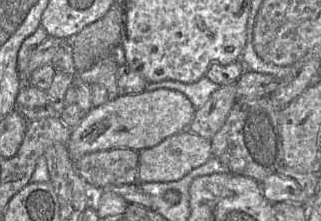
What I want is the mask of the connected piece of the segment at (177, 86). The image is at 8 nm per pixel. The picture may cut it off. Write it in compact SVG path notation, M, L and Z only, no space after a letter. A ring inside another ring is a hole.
M202 77L194 83L183 83L175 80L163 80L160 82L148 82L145 86L145 91L154 91L156 89L170 89L181 92L192 103L197 110L201 108L209 99L211 94L220 86L213 83L207 77Z

